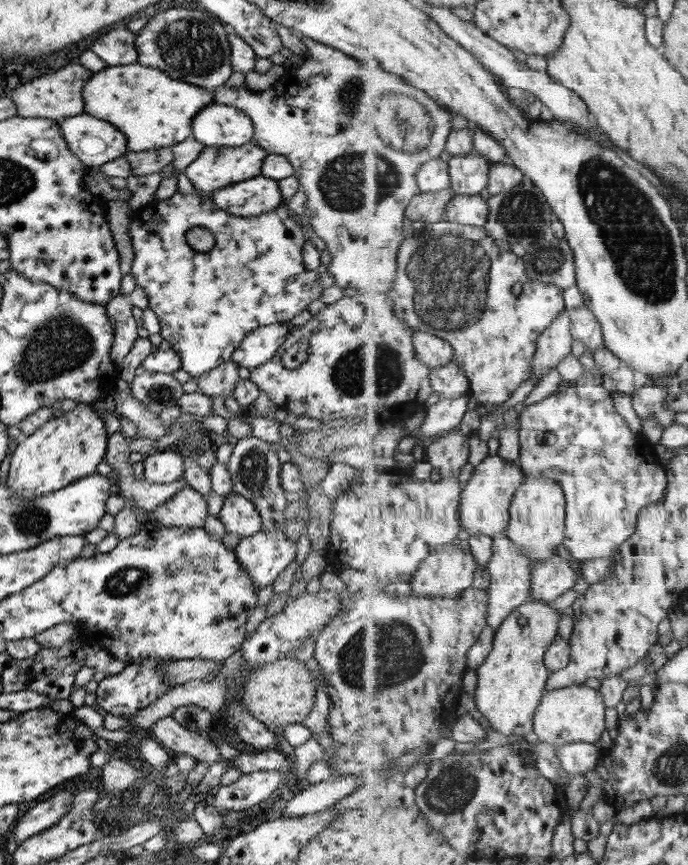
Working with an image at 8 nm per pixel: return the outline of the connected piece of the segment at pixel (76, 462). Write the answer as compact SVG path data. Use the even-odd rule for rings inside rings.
M93 403L75 404L73 410L56 416L37 428L35 433L20 437L9 460L4 484L21 500L55 492L70 482L95 473L95 466L105 456L107 431L105 424L93 411Z

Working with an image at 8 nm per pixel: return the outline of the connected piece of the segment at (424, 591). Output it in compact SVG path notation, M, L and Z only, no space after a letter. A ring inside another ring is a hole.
M452 543L435 547L408 583L409 593L422 597L457 597L471 588L478 566L471 548L465 550L463 546Z

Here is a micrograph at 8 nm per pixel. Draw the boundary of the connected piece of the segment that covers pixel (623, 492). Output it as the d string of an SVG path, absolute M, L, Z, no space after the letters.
M585 351L579 359L586 369L575 388L565 388L544 400L526 406L520 413L519 464L529 477L552 478L564 490L567 499L566 537L564 546L579 561L611 557L625 541L635 534L641 510L663 501L668 488L668 475L662 463L663 454L643 454L647 441L631 430L621 414L617 414L611 392L603 388L603 377L595 374L594 353Z

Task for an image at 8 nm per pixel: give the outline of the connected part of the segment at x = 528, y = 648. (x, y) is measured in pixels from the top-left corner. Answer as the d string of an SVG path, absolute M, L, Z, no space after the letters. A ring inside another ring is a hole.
M536 598L530 599L525 604L518 606L506 619L501 626L496 630L495 644L493 645L493 650L487 660L483 663L478 669L476 669L477 674L477 688L474 693L474 702L476 708L483 713L489 721L490 728L495 728L499 733L505 736L522 736L524 737L527 732L534 730L534 717L536 716L537 709L540 708L542 699L544 698L544 693L547 692L546 686L548 686L548 678L551 675L548 666L545 664L545 654L549 652L551 644L556 639L556 636L559 634L559 613L562 611L557 611L551 606L547 605L548 601L545 600L536 600Z

